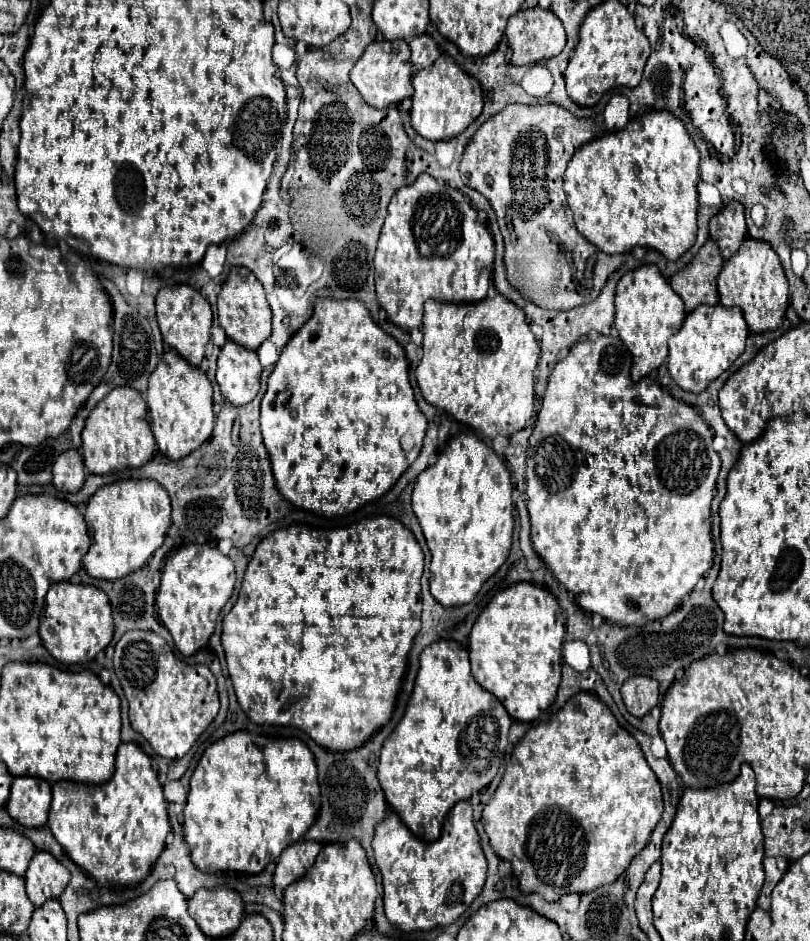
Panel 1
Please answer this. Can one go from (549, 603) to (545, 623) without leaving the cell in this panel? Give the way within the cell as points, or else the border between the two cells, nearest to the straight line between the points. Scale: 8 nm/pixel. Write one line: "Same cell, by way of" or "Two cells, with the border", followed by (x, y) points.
Same cell, by way of (547, 613)

